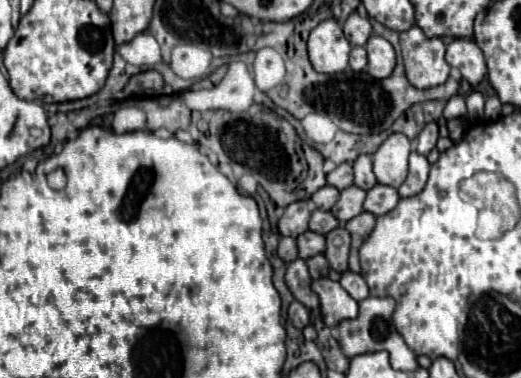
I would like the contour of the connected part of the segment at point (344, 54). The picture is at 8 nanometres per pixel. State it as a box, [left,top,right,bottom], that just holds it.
[308,18,350,74]

